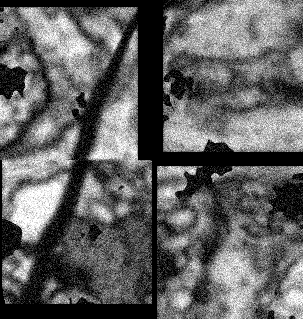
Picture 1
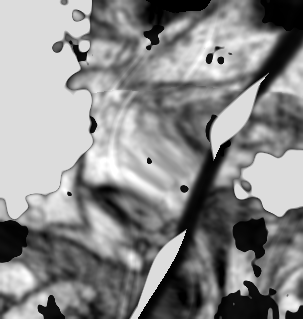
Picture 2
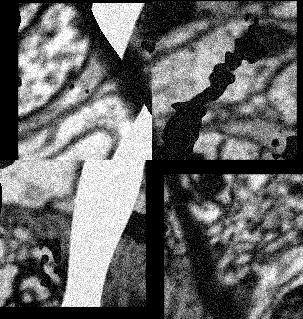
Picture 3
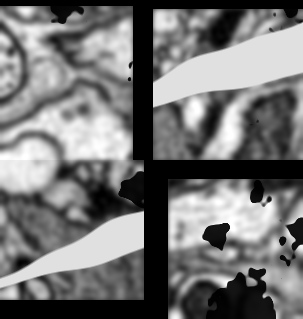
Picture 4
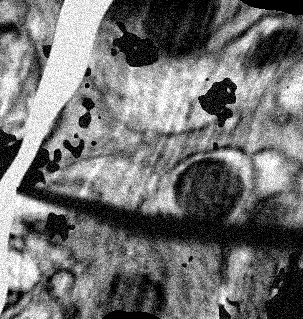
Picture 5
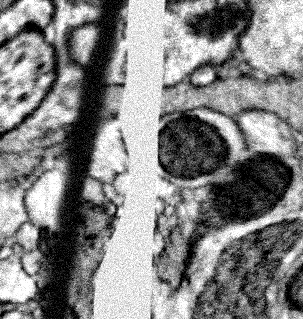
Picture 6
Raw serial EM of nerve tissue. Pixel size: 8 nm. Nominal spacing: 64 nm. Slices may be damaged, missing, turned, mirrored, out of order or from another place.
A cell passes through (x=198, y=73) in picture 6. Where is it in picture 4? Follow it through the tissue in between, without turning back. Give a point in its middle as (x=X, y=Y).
(x=228, y=253)

